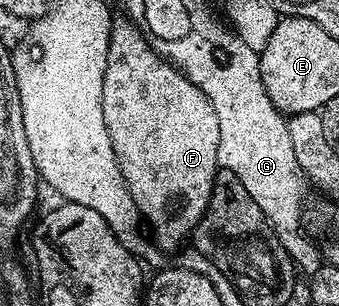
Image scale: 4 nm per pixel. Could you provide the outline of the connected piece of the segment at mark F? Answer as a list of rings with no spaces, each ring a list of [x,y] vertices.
[[[122,19],[114,22],[109,32],[109,49],[103,52],[103,122],[125,180],[125,189],[135,198],[135,206],[141,212],[153,243],[162,252],[172,254],[192,237],[195,226],[205,216],[213,179],[219,171],[219,118],[215,118],[215,106],[211,106],[207,94],[160,56],[132,19]]]

